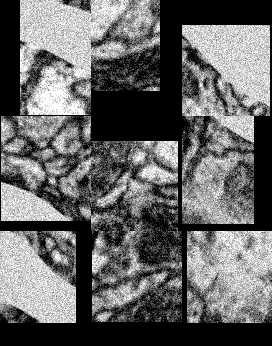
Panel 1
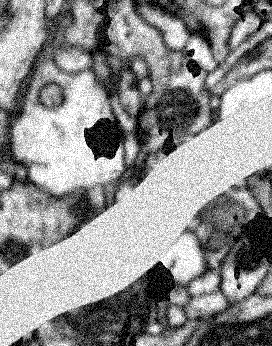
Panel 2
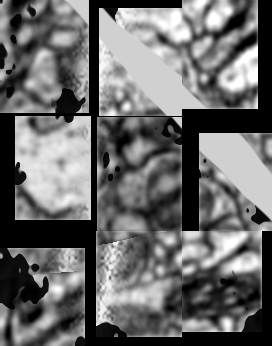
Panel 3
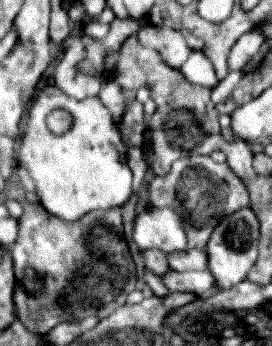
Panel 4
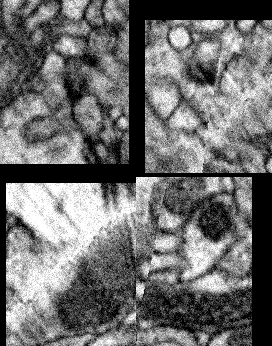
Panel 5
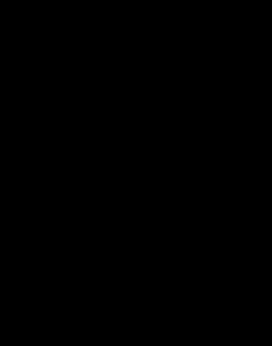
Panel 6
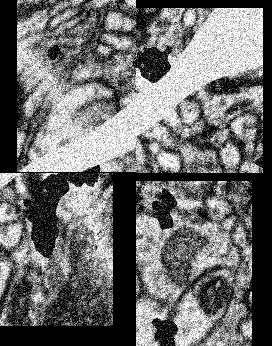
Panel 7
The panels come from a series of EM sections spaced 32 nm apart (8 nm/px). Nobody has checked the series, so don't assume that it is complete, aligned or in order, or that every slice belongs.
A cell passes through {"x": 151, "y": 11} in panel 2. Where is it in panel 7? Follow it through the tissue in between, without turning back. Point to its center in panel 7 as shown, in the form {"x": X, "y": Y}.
{"x": 191, "y": 113}

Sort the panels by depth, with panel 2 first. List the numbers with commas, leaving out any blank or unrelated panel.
2, 4, 3, 5, 1, 7

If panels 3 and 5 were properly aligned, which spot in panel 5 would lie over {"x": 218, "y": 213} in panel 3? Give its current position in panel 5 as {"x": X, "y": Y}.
{"x": 213, "y": 188}

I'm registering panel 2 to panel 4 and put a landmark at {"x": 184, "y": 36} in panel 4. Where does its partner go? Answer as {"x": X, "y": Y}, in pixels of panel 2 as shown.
{"x": 186, "y": 23}

